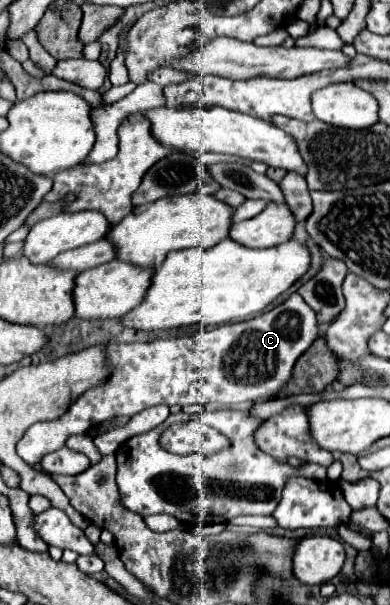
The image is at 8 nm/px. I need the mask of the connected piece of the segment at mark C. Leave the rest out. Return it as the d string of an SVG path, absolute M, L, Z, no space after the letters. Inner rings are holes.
M292 293L284 303L274 307L268 313L262 313L254 319L240 321L240 323L226 323L214 329L200 329L194 335L184 335L173 339L156 339L148 343L122 343L122 345L108 345L108 363L112 367L112 377L106 385L86 391L78 401L70 405L70 411L64 413L56 421L37 422L32 429L24 433L18 441L16 451L28 465L38 465L44 455L54 453L66 445L70 435L84 435L88 429L96 427L102 421L110 421L118 415L136 415L154 405L208 405L208 403L222 403L222 405L244 405L254 403L260 397L276 395L292 377L294 363L298 357L314 343L318 337L316 327L316 313L304 303L298 293Z

